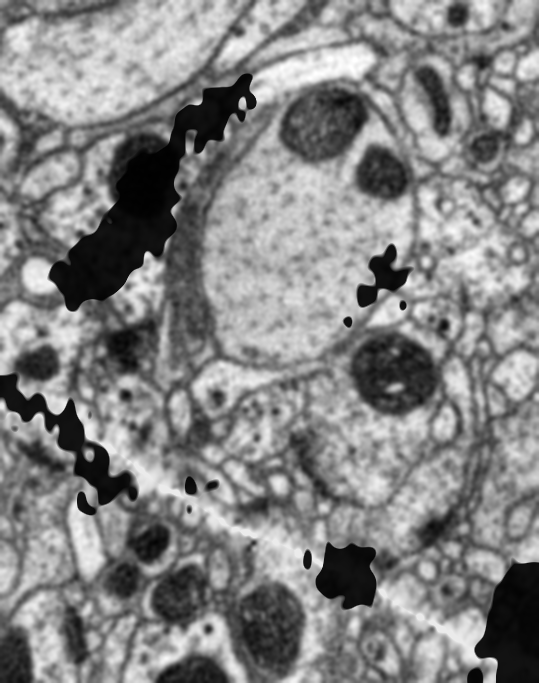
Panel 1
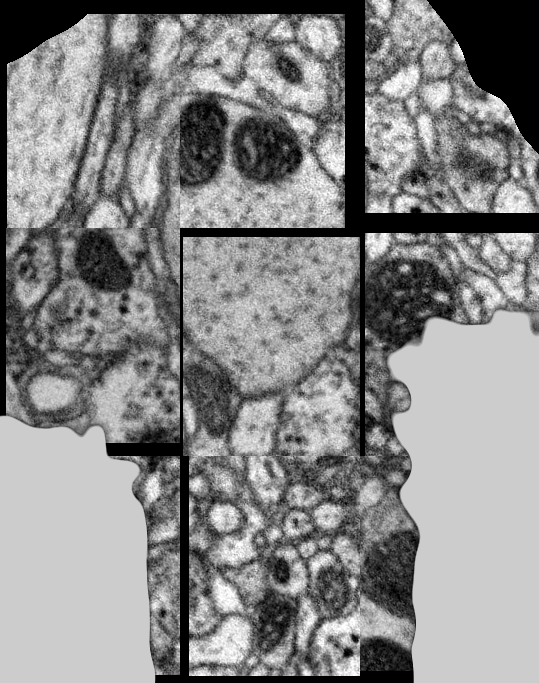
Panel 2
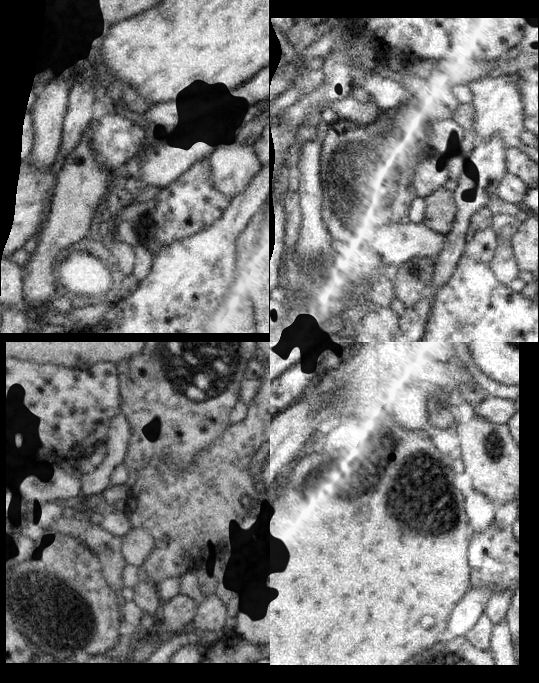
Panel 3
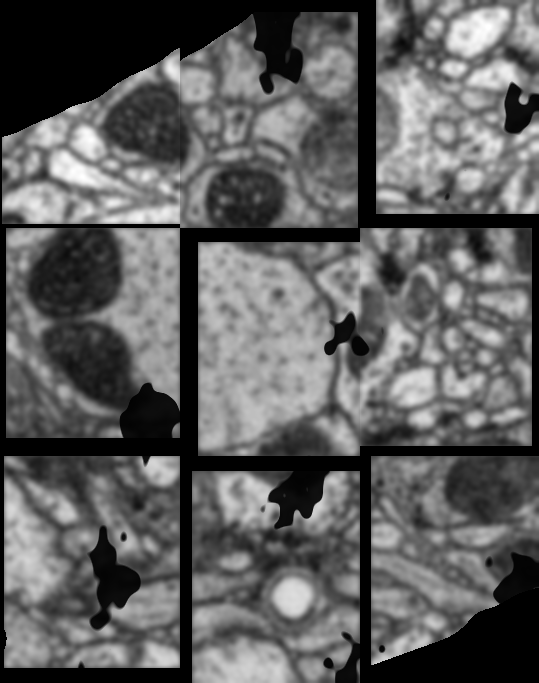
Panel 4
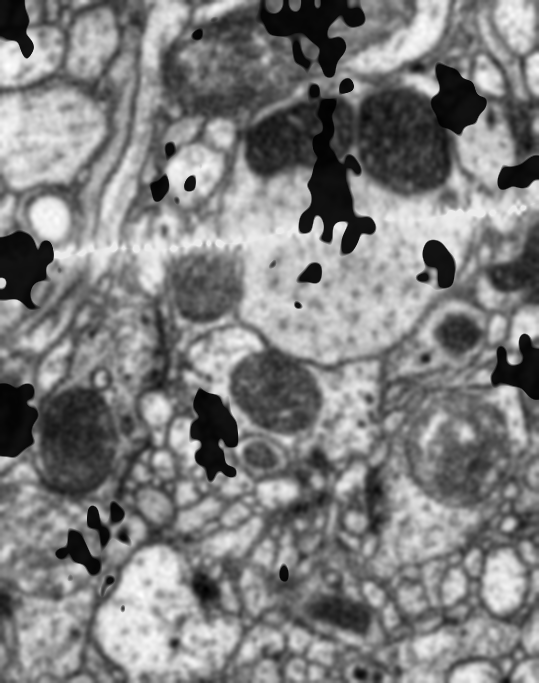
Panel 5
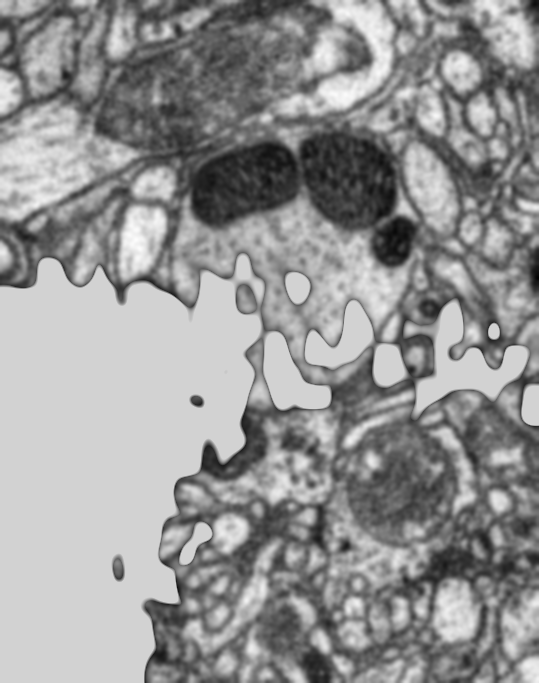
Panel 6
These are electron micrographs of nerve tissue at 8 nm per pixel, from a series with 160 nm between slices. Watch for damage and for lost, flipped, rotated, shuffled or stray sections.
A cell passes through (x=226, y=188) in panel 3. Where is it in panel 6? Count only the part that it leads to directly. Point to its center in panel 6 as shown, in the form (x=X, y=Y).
(x=143, y=227)

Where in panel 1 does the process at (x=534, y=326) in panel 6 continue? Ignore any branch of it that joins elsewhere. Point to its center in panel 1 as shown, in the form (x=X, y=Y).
(x=516, y=375)

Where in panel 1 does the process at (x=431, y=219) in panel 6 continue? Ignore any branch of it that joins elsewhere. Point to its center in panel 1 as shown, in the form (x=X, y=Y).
(x=432, y=106)

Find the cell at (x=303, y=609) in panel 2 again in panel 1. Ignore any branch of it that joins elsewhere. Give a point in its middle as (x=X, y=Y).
(x=115, y=650)

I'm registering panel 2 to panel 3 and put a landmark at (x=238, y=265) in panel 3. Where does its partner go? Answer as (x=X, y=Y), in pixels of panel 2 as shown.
(x=164, y=300)

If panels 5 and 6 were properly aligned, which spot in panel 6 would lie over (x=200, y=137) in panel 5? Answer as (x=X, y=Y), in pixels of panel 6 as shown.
(x=147, y=177)

